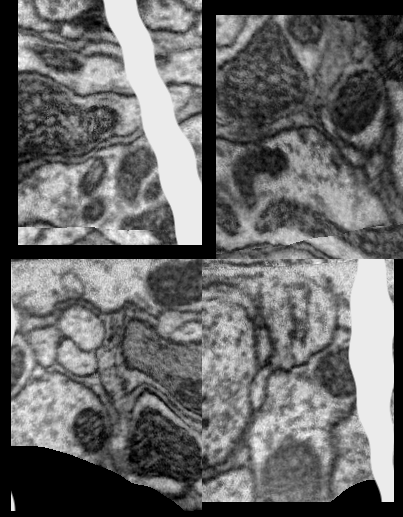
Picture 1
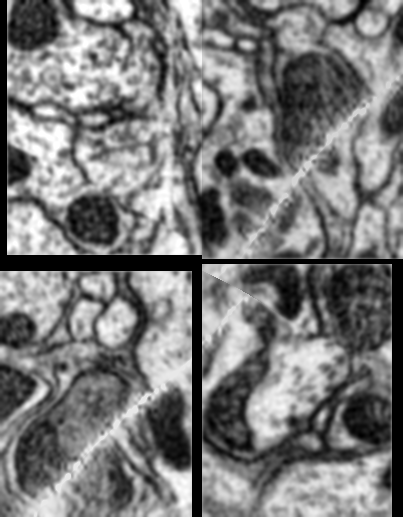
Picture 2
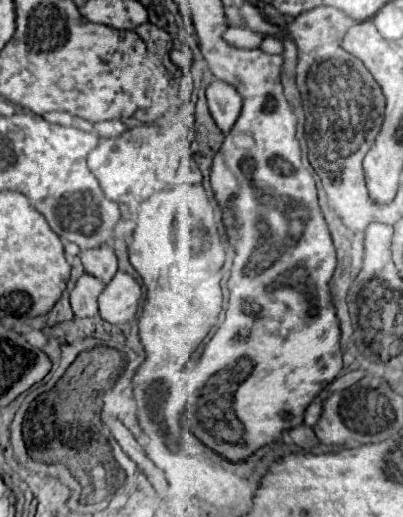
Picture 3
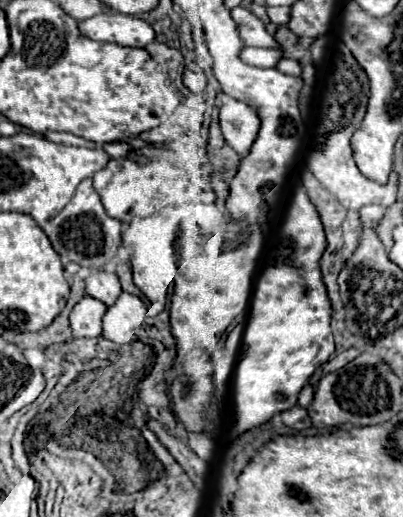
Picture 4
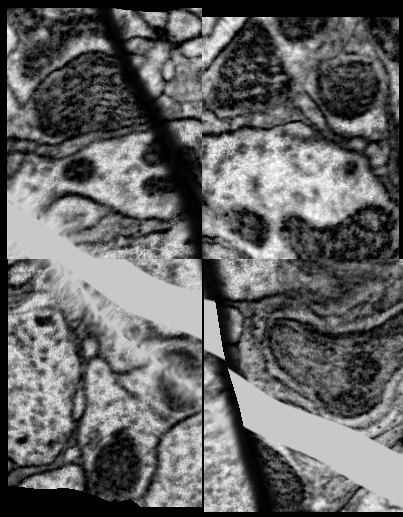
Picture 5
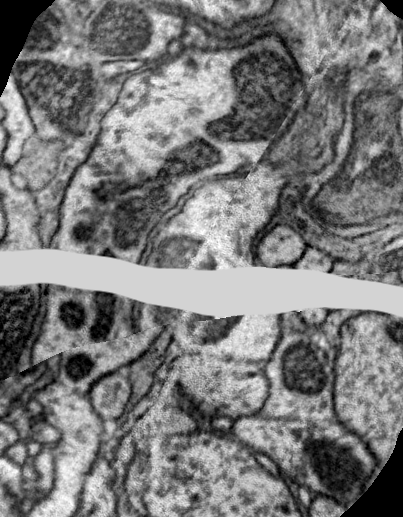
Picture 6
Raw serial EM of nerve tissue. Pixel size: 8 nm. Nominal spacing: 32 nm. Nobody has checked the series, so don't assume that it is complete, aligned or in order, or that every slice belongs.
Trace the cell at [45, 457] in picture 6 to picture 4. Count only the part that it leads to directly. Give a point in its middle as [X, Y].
[253, 31]

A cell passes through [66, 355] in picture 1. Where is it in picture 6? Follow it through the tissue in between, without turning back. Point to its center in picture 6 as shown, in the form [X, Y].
[315, 263]

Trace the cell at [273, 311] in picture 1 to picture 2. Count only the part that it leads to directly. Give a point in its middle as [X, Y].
[122, 158]

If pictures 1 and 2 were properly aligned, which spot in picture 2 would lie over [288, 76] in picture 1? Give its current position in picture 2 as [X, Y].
[372, 329]

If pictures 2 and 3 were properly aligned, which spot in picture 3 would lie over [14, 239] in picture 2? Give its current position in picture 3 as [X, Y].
[0, 228]

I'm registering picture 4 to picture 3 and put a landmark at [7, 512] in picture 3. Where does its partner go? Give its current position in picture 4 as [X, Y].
[28, 501]

